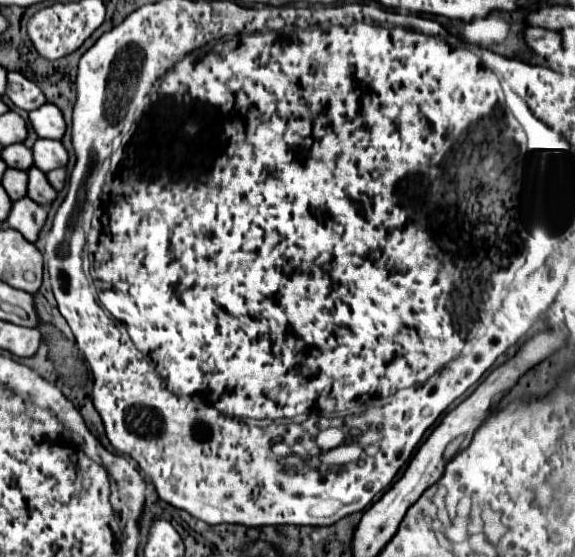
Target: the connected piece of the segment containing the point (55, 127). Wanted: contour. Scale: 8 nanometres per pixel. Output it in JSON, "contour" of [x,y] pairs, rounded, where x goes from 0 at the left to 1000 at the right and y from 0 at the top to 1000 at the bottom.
{"contour":[[[77,185],[77,189],[70,189],[70,196],[52,199],[52,221],[56,221],[63,242],[77,246],[77,250],[108,250],[108,242],[115,235],[111,210],[108,210],[104,196],[90,185]]]}

